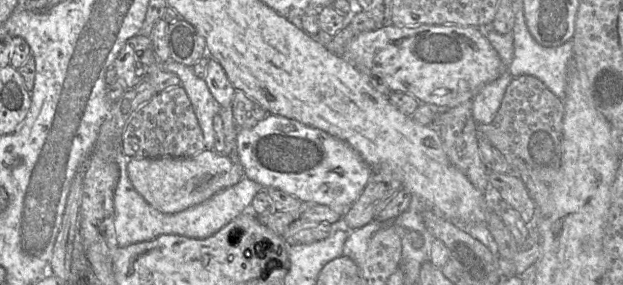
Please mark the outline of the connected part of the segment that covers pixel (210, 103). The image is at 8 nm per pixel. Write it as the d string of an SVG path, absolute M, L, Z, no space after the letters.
M169 59L161 63L162 69L175 73L189 97L199 126L203 132L205 149L214 148L213 118L221 106L209 91L204 79L197 77L192 67Z

